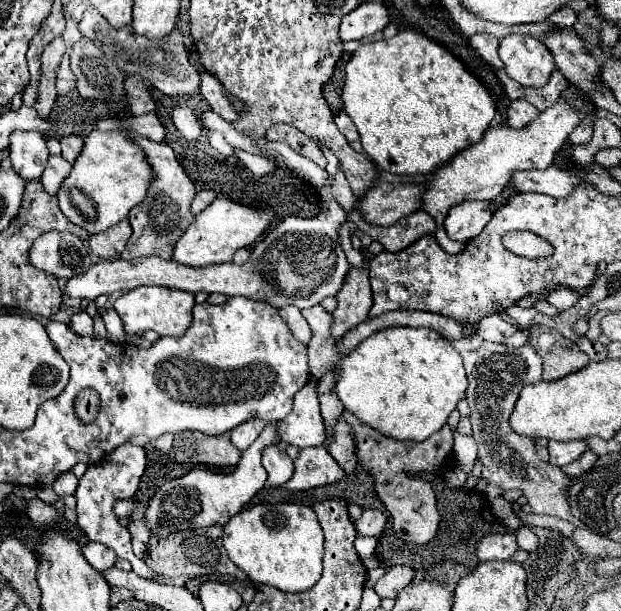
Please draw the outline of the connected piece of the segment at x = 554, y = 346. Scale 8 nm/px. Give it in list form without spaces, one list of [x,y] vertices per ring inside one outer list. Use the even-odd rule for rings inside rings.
[[[547,325],[530,327],[529,345],[543,357],[543,381],[561,379],[589,363],[589,357],[573,341]]]

